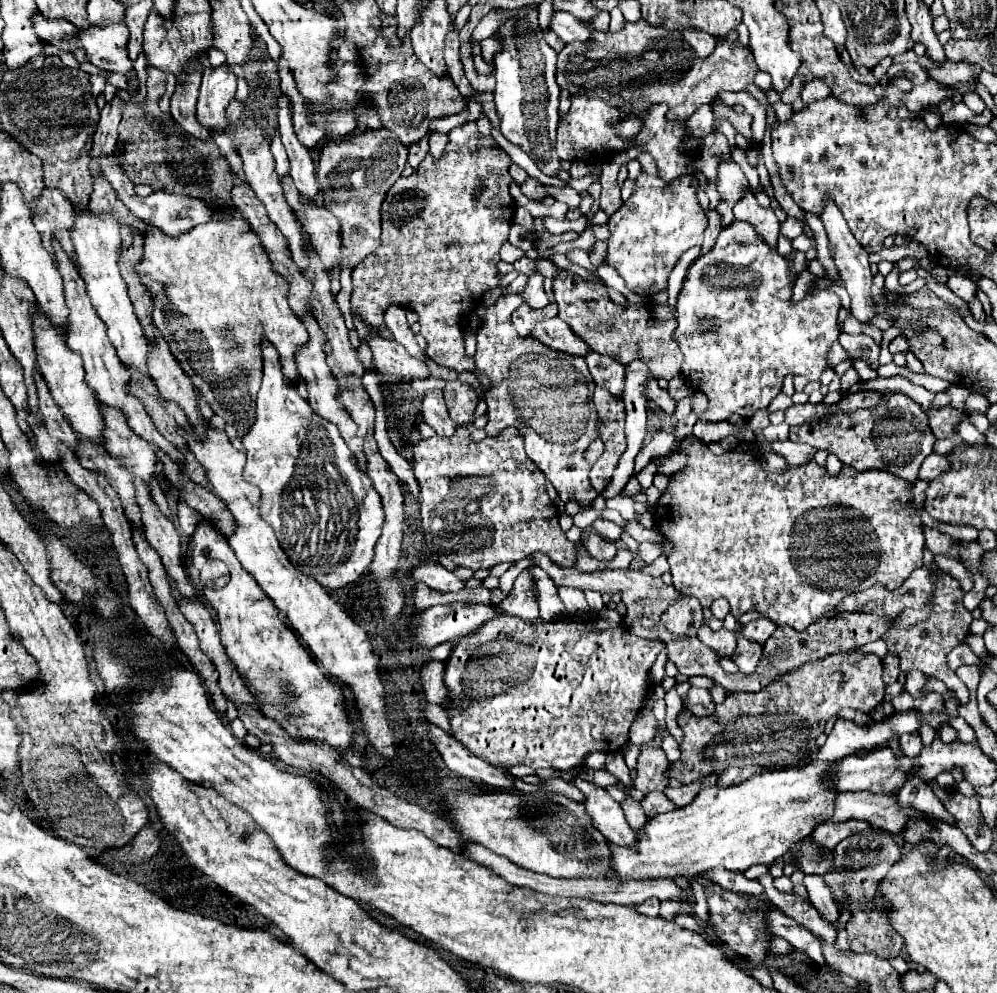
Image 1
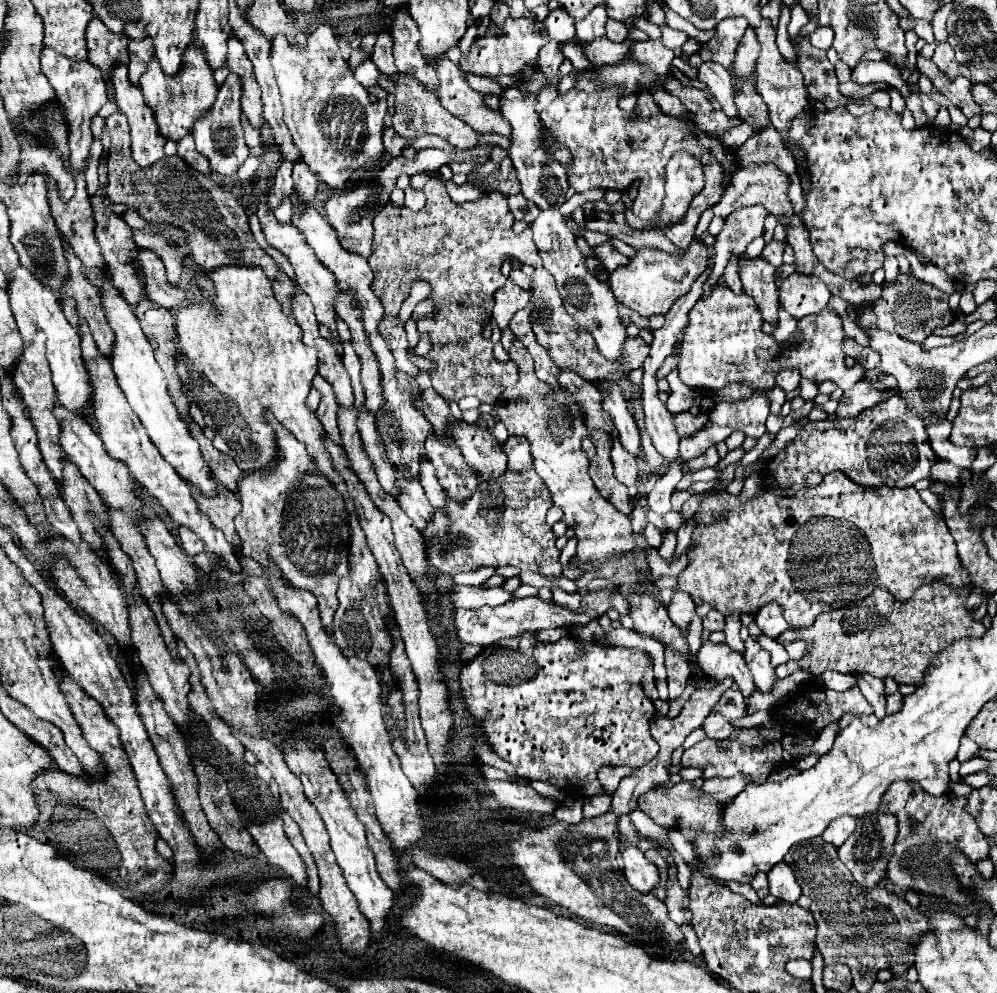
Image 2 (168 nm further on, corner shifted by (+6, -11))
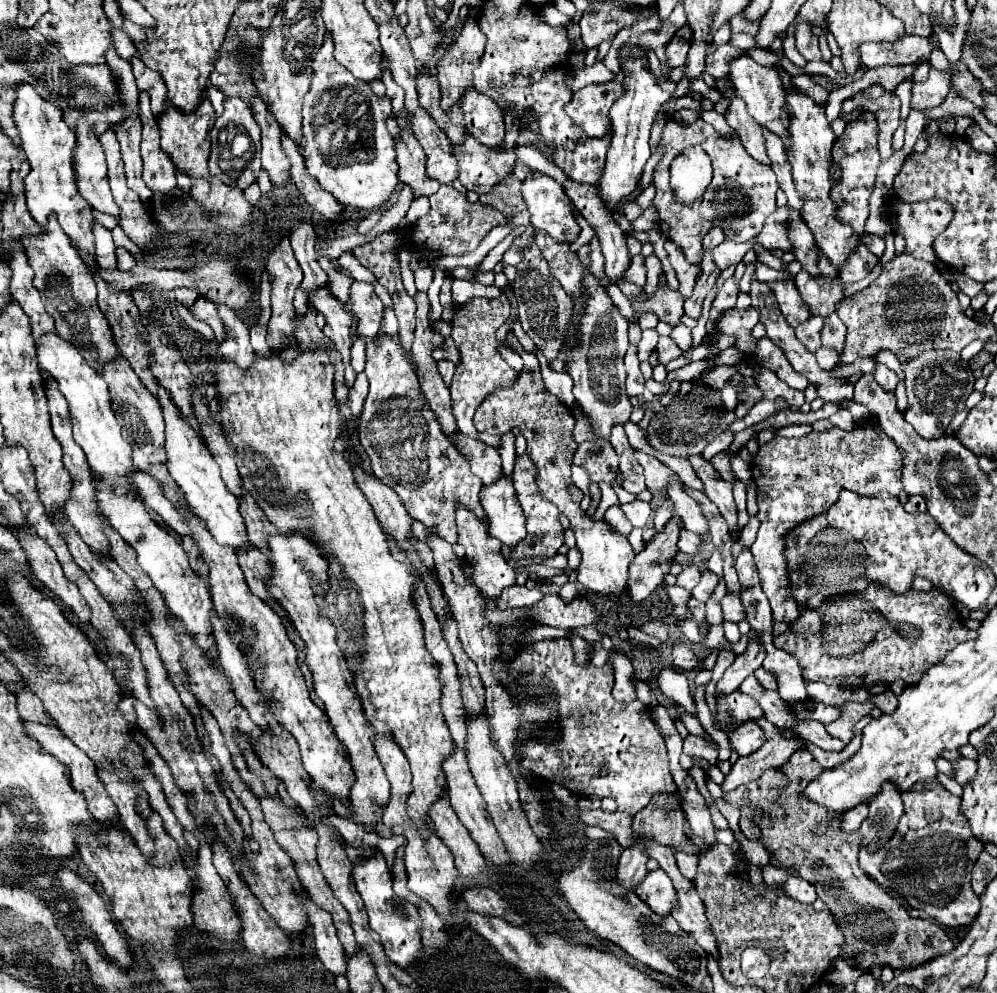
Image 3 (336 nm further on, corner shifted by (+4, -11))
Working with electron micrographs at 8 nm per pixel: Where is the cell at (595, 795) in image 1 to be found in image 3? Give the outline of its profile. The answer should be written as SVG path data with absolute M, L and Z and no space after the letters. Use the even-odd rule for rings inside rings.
M662 869L648 871L646 877L638 883L636 893L658 915L668 915L670 907L674 905L674 885Z

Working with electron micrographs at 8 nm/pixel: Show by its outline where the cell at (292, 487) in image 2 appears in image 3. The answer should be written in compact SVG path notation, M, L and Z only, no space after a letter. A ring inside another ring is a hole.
M288 533L288 535L274 535L266 537L268 541L268 553L270 553L270 575L266 585L270 587L270 595L280 601L280 605L290 613L292 623L302 637L306 645L306 657L304 663L308 665L312 679L314 679L314 691L324 703L324 711L328 715L328 721L332 729L336 731L338 739L348 749L352 769L356 775L354 791L352 791L352 803L356 809L354 821L362 825L366 831L374 831L374 825L378 817L372 811L372 803L376 801L380 807L384 807L390 785L382 771L382 765L378 763L378 757L374 755L374 747L370 743L370 731L372 725L364 717L364 707L358 699L358 693L354 689L352 671L346 663L346 657L342 649L336 645L336 627L330 623L328 617L320 615L318 603L316 603L316 591L314 585L318 585L324 593L328 591L328 563L320 553L320 547L312 543L312 539L306 539L300 533ZM314 579L318 583L314 583Z

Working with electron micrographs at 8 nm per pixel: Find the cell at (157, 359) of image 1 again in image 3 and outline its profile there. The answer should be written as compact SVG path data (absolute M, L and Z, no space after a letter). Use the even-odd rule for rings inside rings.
M242 489L242 495L238 497L238 503L240 503L240 515L244 517L244 523L246 523L248 539L258 549L262 549L266 553L266 537L276 535L278 529L266 519L266 513L262 513L256 499L252 499L252 495L246 489Z

